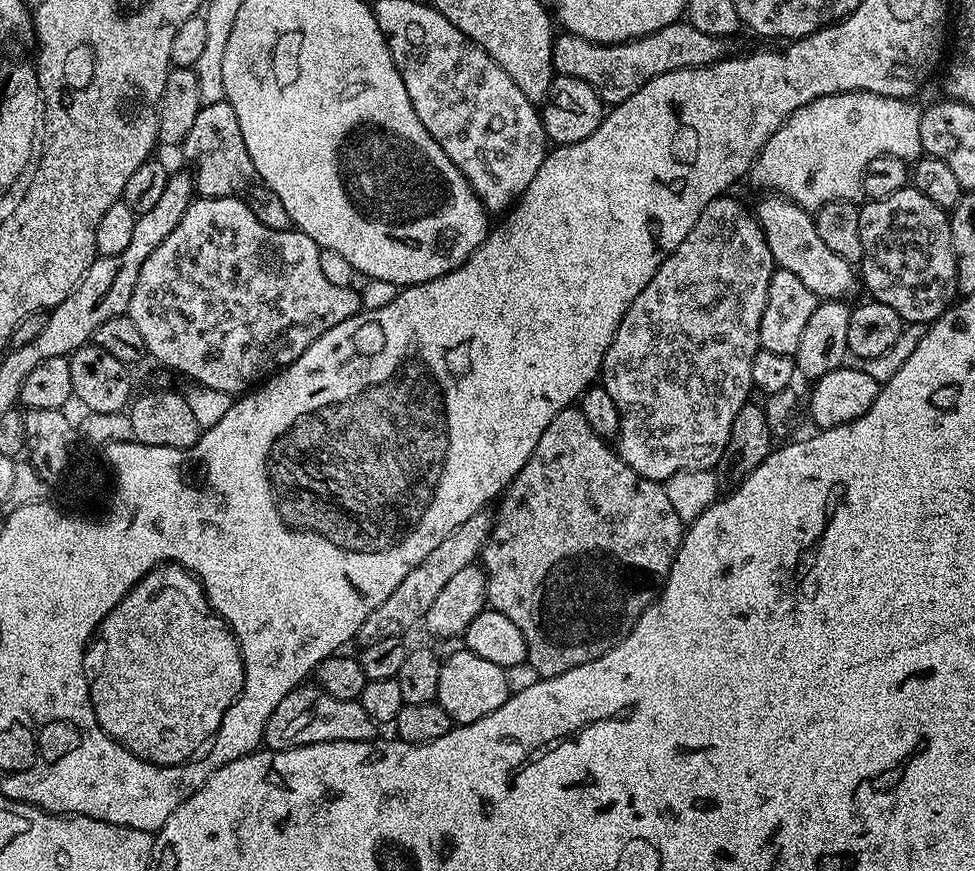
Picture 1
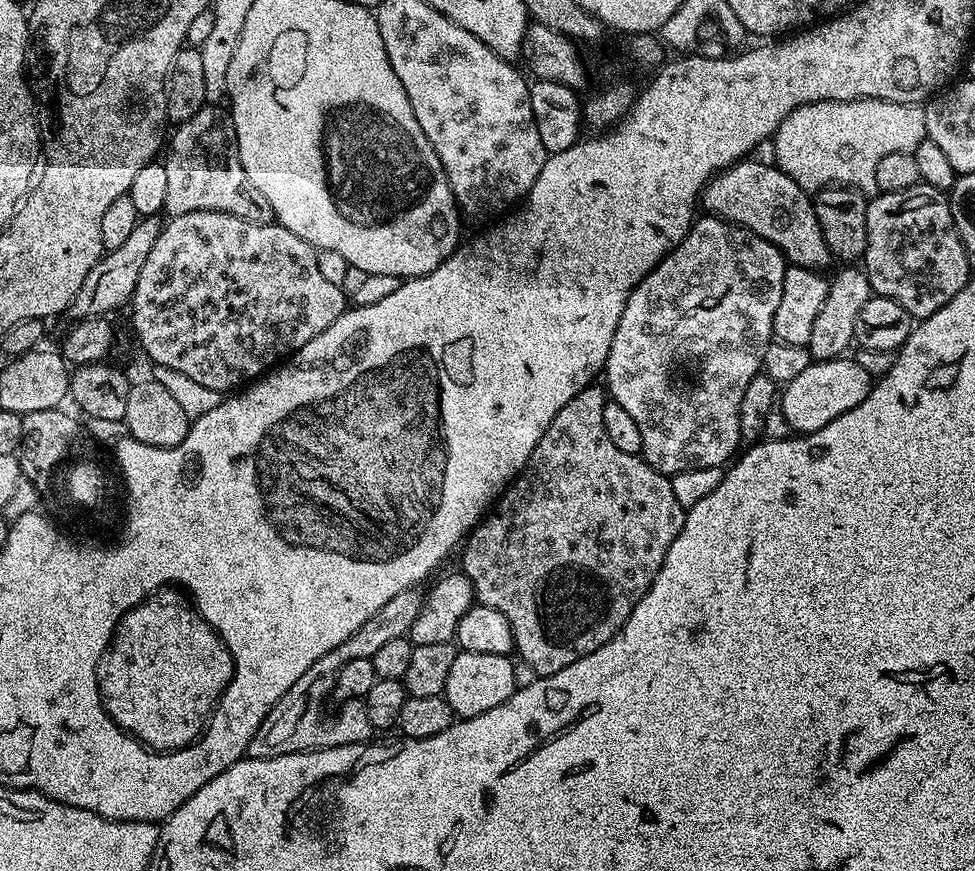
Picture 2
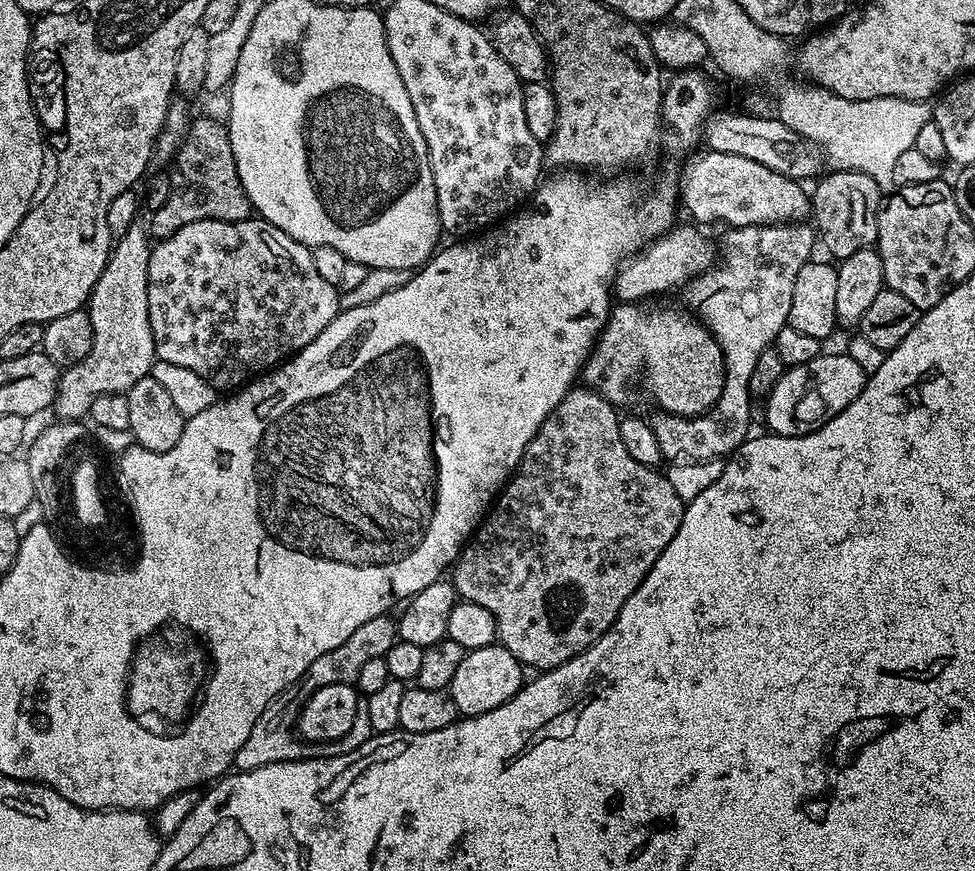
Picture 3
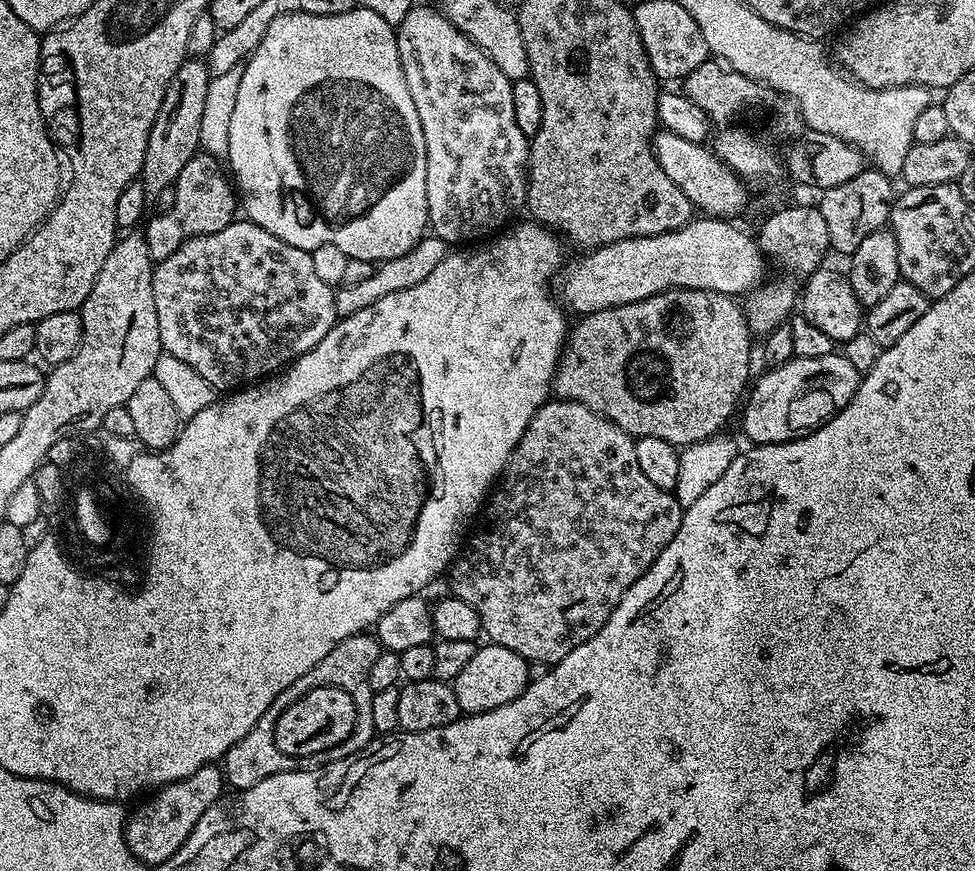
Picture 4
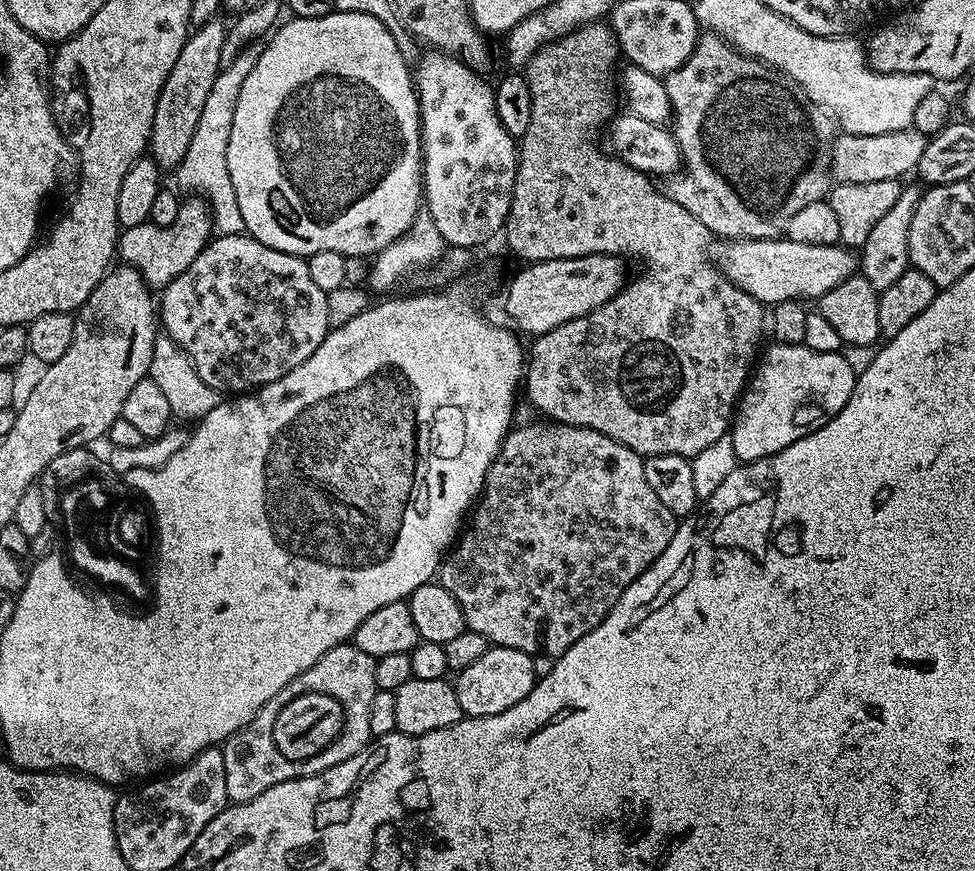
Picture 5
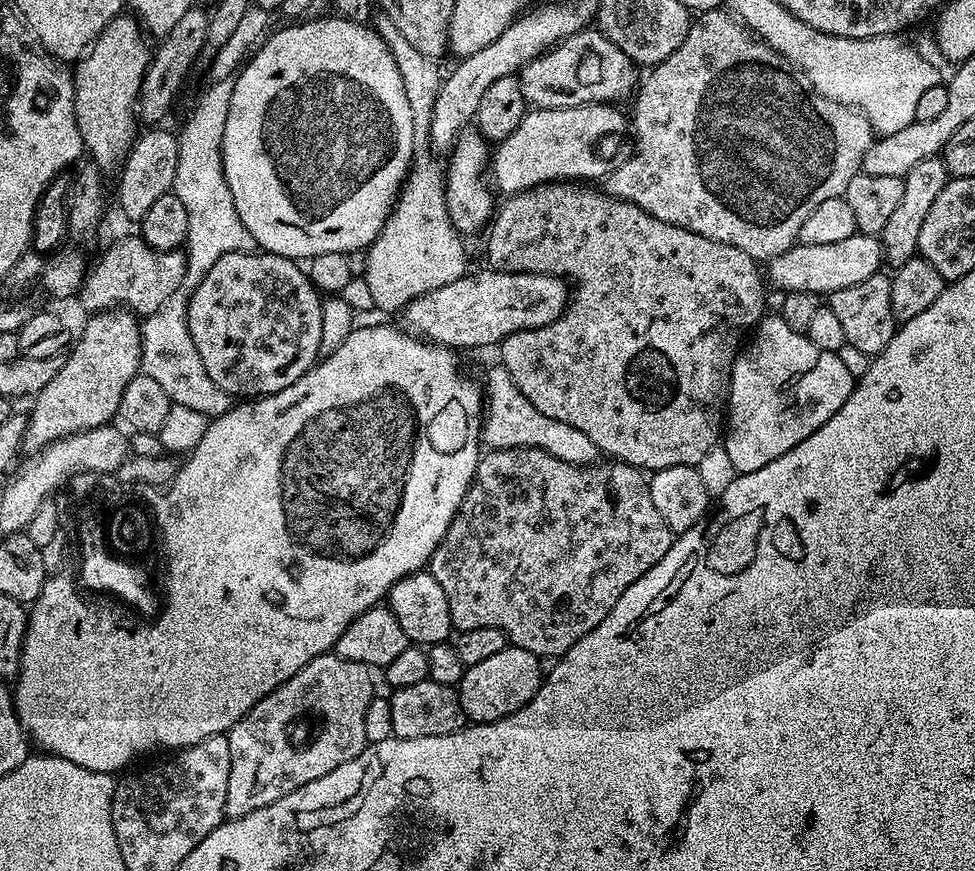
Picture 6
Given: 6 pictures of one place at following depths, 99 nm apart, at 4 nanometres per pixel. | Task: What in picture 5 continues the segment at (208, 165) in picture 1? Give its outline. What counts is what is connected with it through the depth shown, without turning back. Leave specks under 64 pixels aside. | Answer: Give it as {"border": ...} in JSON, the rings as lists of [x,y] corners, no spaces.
{"border":[[[188,198],[183,201],[178,210],[178,218],[163,228],[151,222],[130,226],[123,229],[118,236],[118,256],[127,267],[136,268],[138,274],[148,284],[149,289],[163,290],[202,250],[213,235],[212,214],[208,211],[207,203],[200,198]]]}

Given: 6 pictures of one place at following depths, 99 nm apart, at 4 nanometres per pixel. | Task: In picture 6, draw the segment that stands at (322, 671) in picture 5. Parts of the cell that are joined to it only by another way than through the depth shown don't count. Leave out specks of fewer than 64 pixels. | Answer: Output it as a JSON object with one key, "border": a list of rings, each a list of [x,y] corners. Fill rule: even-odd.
{"border":[[[325,654],[302,666],[302,670],[294,674],[294,678],[282,682],[282,686],[278,686],[270,694],[266,694],[266,698],[257,702],[226,734],[230,742],[230,786],[226,786],[225,817],[233,820],[254,810],[262,810],[262,806],[270,806],[270,802],[286,798],[286,794],[298,790],[298,786],[306,786],[306,782],[322,778],[322,774],[338,770],[342,762],[358,758],[358,754],[362,754],[369,745],[366,738],[366,706],[370,706],[374,695],[371,675],[373,673],[368,665],[362,662]],[[307,712],[313,712],[320,719],[320,729],[307,742],[297,746],[290,735],[290,729],[297,723],[295,720]]]}

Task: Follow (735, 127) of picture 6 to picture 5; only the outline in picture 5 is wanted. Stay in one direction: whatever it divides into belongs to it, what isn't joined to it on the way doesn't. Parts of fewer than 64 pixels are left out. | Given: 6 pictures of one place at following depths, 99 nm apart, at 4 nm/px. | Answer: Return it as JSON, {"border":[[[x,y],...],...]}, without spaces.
{"border":[[[705,31],[699,37],[694,46],[693,53],[682,66],[670,73],[664,80],[666,94],[670,98],[672,107],[672,119],[670,121],[670,131],[676,137],[676,144],[680,148],[680,158],[682,168],[679,174],[673,175],[667,181],[666,191],[678,206],[686,206],[702,226],[706,226],[712,231],[713,237],[725,236],[725,241],[733,240],[775,240],[783,237],[788,231],[790,218],[798,214],[798,210],[803,210],[805,206],[810,206],[810,202],[818,202],[827,197],[834,184],[832,171],[832,145],[835,144],[838,135],[838,125],[836,119],[827,108],[820,108],[811,98],[797,86],[784,72],[778,72],[770,65],[756,60],[753,56],[742,54],[733,44],[723,40],[716,32]]]}

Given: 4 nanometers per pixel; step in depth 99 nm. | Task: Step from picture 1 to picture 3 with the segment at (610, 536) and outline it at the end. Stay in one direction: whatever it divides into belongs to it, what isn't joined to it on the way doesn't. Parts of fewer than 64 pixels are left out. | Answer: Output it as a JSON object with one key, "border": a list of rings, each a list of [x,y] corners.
{"border":[[[576,386],[566,394],[566,398],[562,398],[562,402],[558,402],[558,406],[554,406],[552,413],[542,422],[538,434],[530,438],[519,464],[516,465],[516,471],[512,473],[508,483],[489,507],[480,522],[480,527],[472,533],[468,543],[456,557],[450,579],[456,585],[461,601],[486,606],[486,610],[494,614],[498,643],[506,650],[510,650],[510,654],[518,658],[520,665],[538,666],[542,670],[557,668],[585,652],[594,642],[598,642],[598,638],[608,633],[622,606],[626,606],[630,594],[638,590],[646,574],[650,574],[654,562],[658,562],[662,550],[666,550],[674,534],[678,534],[678,526],[682,526],[685,507],[686,501],[678,498],[678,494],[674,494],[674,486],[670,486],[663,471],[647,468],[642,466],[642,462],[634,462],[634,458],[630,458],[626,445],[622,442],[620,416],[614,405],[591,388]]]}

